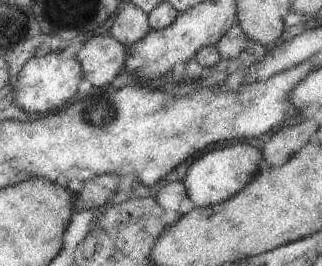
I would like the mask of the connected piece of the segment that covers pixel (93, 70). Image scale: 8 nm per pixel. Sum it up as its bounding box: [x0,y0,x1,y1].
[74,35,126,90]

